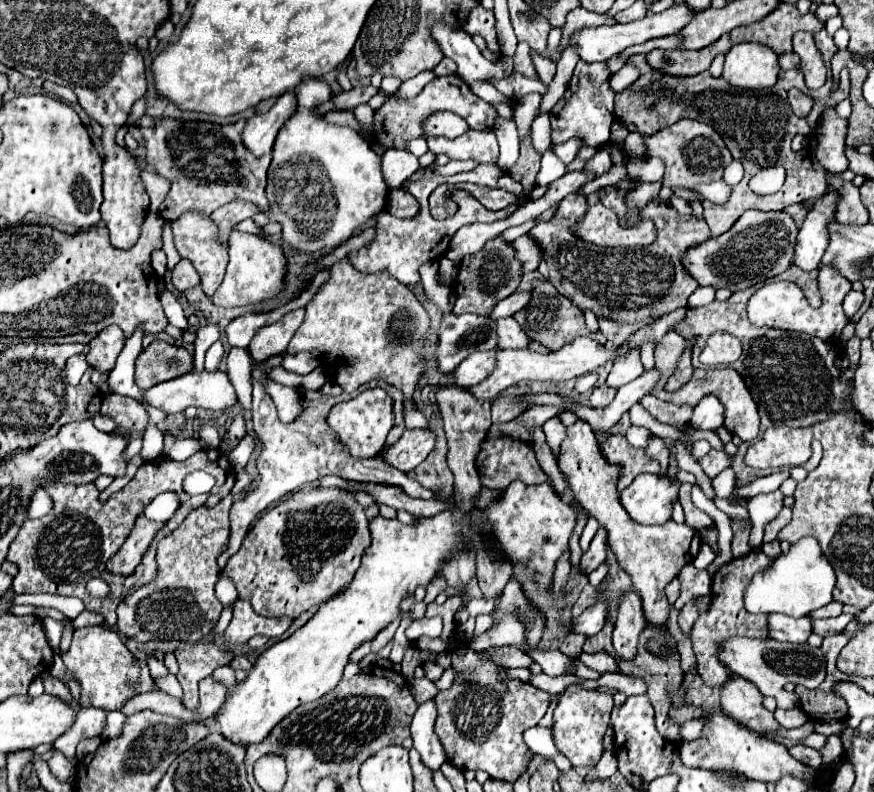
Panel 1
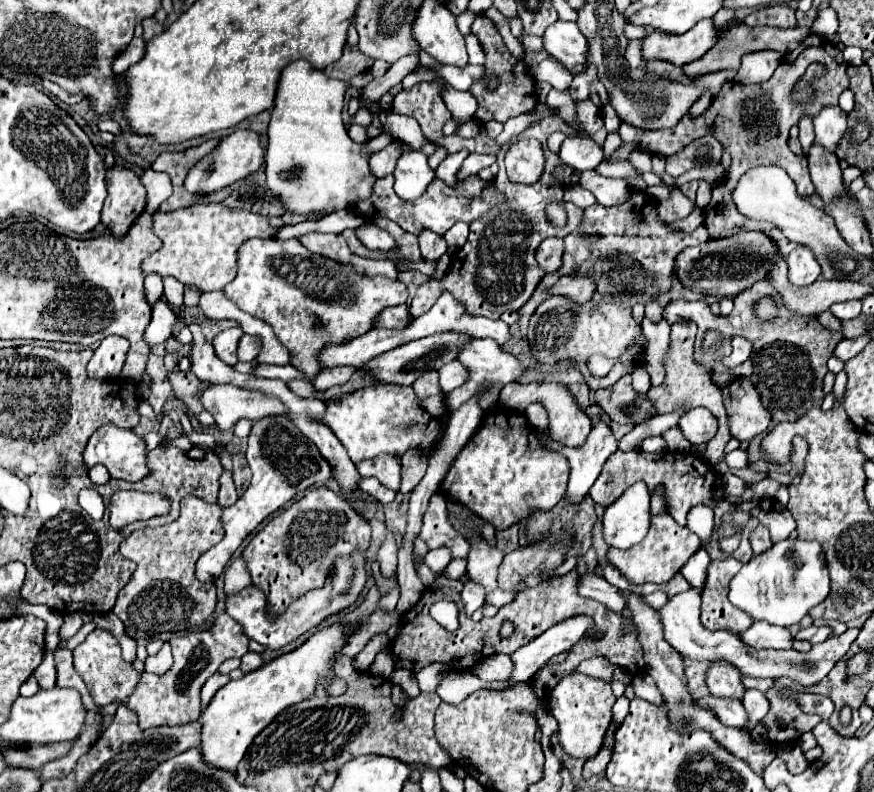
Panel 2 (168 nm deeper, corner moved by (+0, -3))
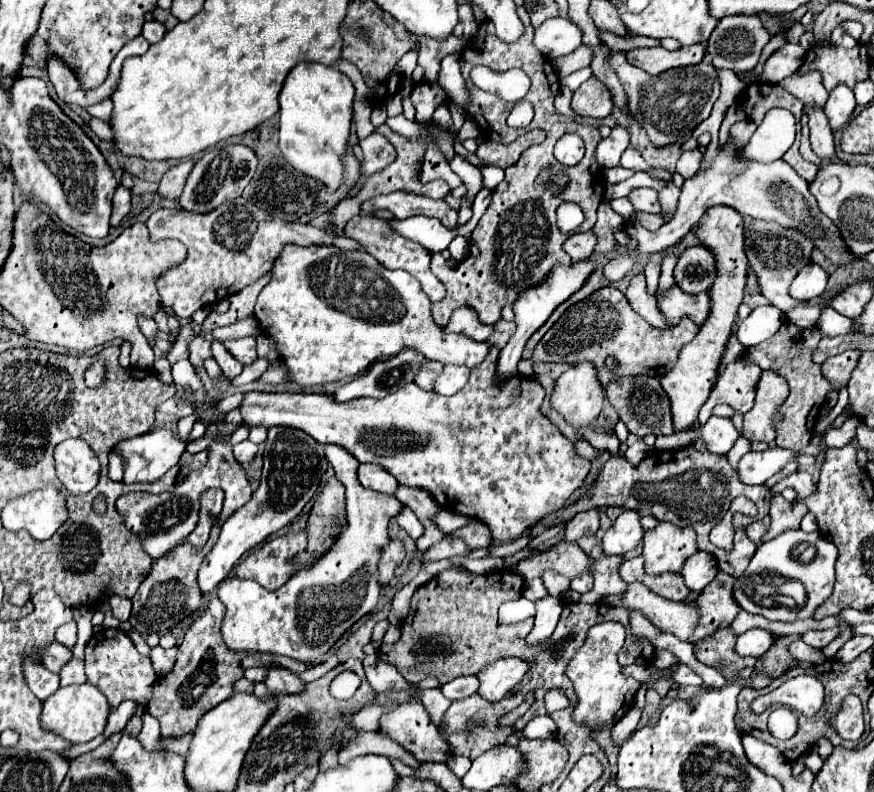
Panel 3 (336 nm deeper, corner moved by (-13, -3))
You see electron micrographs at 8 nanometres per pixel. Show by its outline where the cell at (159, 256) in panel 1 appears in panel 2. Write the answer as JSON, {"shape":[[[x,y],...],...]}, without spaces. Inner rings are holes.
{"shape":[[[150,273],[150,275],[146,275],[144,289],[146,289],[148,303],[154,305],[154,301],[162,297],[162,275],[160,275],[160,273]]]}

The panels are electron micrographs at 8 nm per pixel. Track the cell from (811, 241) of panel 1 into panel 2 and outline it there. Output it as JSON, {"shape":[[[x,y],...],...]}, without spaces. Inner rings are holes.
{"shape":[[[804,245],[796,247],[786,257],[786,263],[788,263],[790,281],[794,285],[798,285],[798,287],[810,285],[810,283],[814,283],[820,277],[820,263],[814,257],[814,253],[812,253],[810,247],[804,247]]]}

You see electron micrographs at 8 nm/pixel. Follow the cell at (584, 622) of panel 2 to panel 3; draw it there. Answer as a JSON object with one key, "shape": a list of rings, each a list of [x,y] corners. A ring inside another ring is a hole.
{"shape":[[[511,657],[493,661],[475,675],[479,679],[477,695],[481,695],[487,701],[499,701],[505,693],[511,691],[513,685],[517,685],[525,677],[527,671],[529,671],[529,661]]]}

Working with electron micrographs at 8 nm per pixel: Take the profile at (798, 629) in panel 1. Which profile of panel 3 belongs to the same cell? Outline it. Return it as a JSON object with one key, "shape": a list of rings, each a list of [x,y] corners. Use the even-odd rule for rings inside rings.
{"shape":[[[749,629],[737,637],[735,653],[741,657],[761,657],[775,643],[773,633],[763,629]]]}

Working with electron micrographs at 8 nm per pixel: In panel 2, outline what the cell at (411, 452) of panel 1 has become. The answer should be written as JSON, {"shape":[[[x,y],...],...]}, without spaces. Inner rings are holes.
{"shape":[[[382,453],[380,457],[362,461],[360,465],[356,465],[358,473],[362,477],[376,477],[380,479],[382,485],[388,485],[390,489],[398,491],[400,483],[402,483],[402,457],[398,455],[390,455],[390,453]]]}

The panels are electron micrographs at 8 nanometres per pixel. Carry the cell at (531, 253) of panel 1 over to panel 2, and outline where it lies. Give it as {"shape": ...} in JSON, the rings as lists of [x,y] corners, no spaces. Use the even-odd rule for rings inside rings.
{"shape":[[[544,239],[536,249],[536,261],[540,269],[546,273],[554,273],[562,265],[562,251],[564,251],[562,239]]]}

